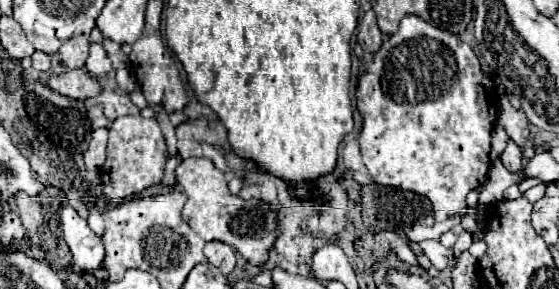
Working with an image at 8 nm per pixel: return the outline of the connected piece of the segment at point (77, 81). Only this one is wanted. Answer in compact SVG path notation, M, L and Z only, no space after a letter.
M80 68L80 70L70 70L62 76L50 76L50 80L46 82L52 90L68 96L68 98L74 98L74 100L88 100L92 96L98 96L98 92L102 90L100 82L90 76L86 72L86 68Z

